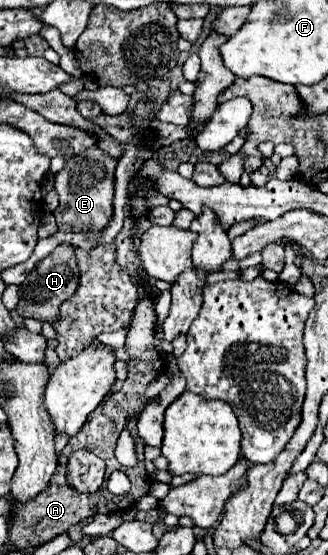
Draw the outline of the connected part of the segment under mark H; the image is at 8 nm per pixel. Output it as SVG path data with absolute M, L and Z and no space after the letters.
M60 244L48 258L36 264L36 268L28 274L26 282L22 282L18 288L20 288L20 302L18 302L16 312L22 318L34 318L38 322L48 322L54 326L58 322L58 312L60 312L62 302L66 302L78 288L76 246Z

